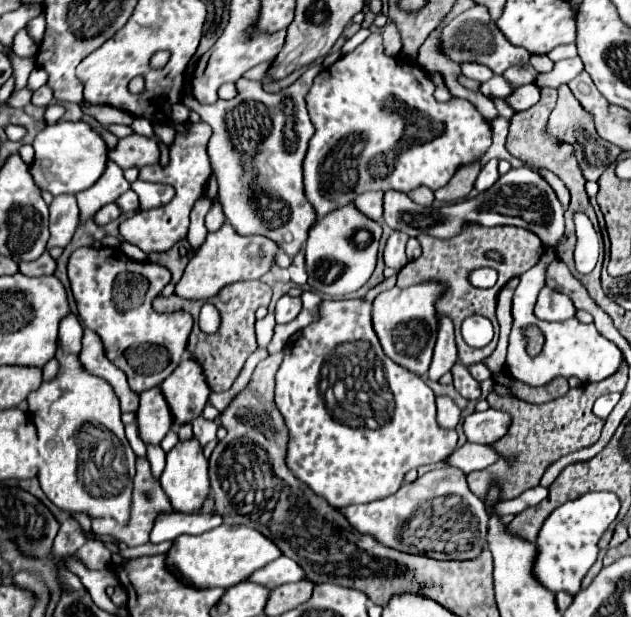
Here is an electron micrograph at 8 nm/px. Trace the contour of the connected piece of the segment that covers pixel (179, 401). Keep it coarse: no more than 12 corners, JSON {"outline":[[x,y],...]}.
{"outline":[[183,358],[159,388],[173,426],[199,418],[211,392]]}

